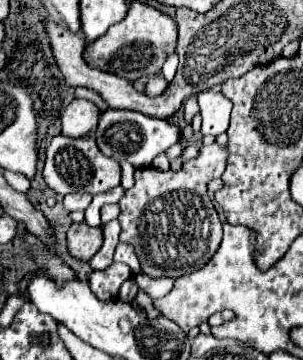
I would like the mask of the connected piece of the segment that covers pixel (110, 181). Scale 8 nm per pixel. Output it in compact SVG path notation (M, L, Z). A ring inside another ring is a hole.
M63 134L55 136L47 148L47 160L43 168L43 178L47 186L59 194L75 194L75 192L87 192L87 194L101 194L107 192L121 182L121 166L117 160L107 158L95 144L95 138L67 138Z

